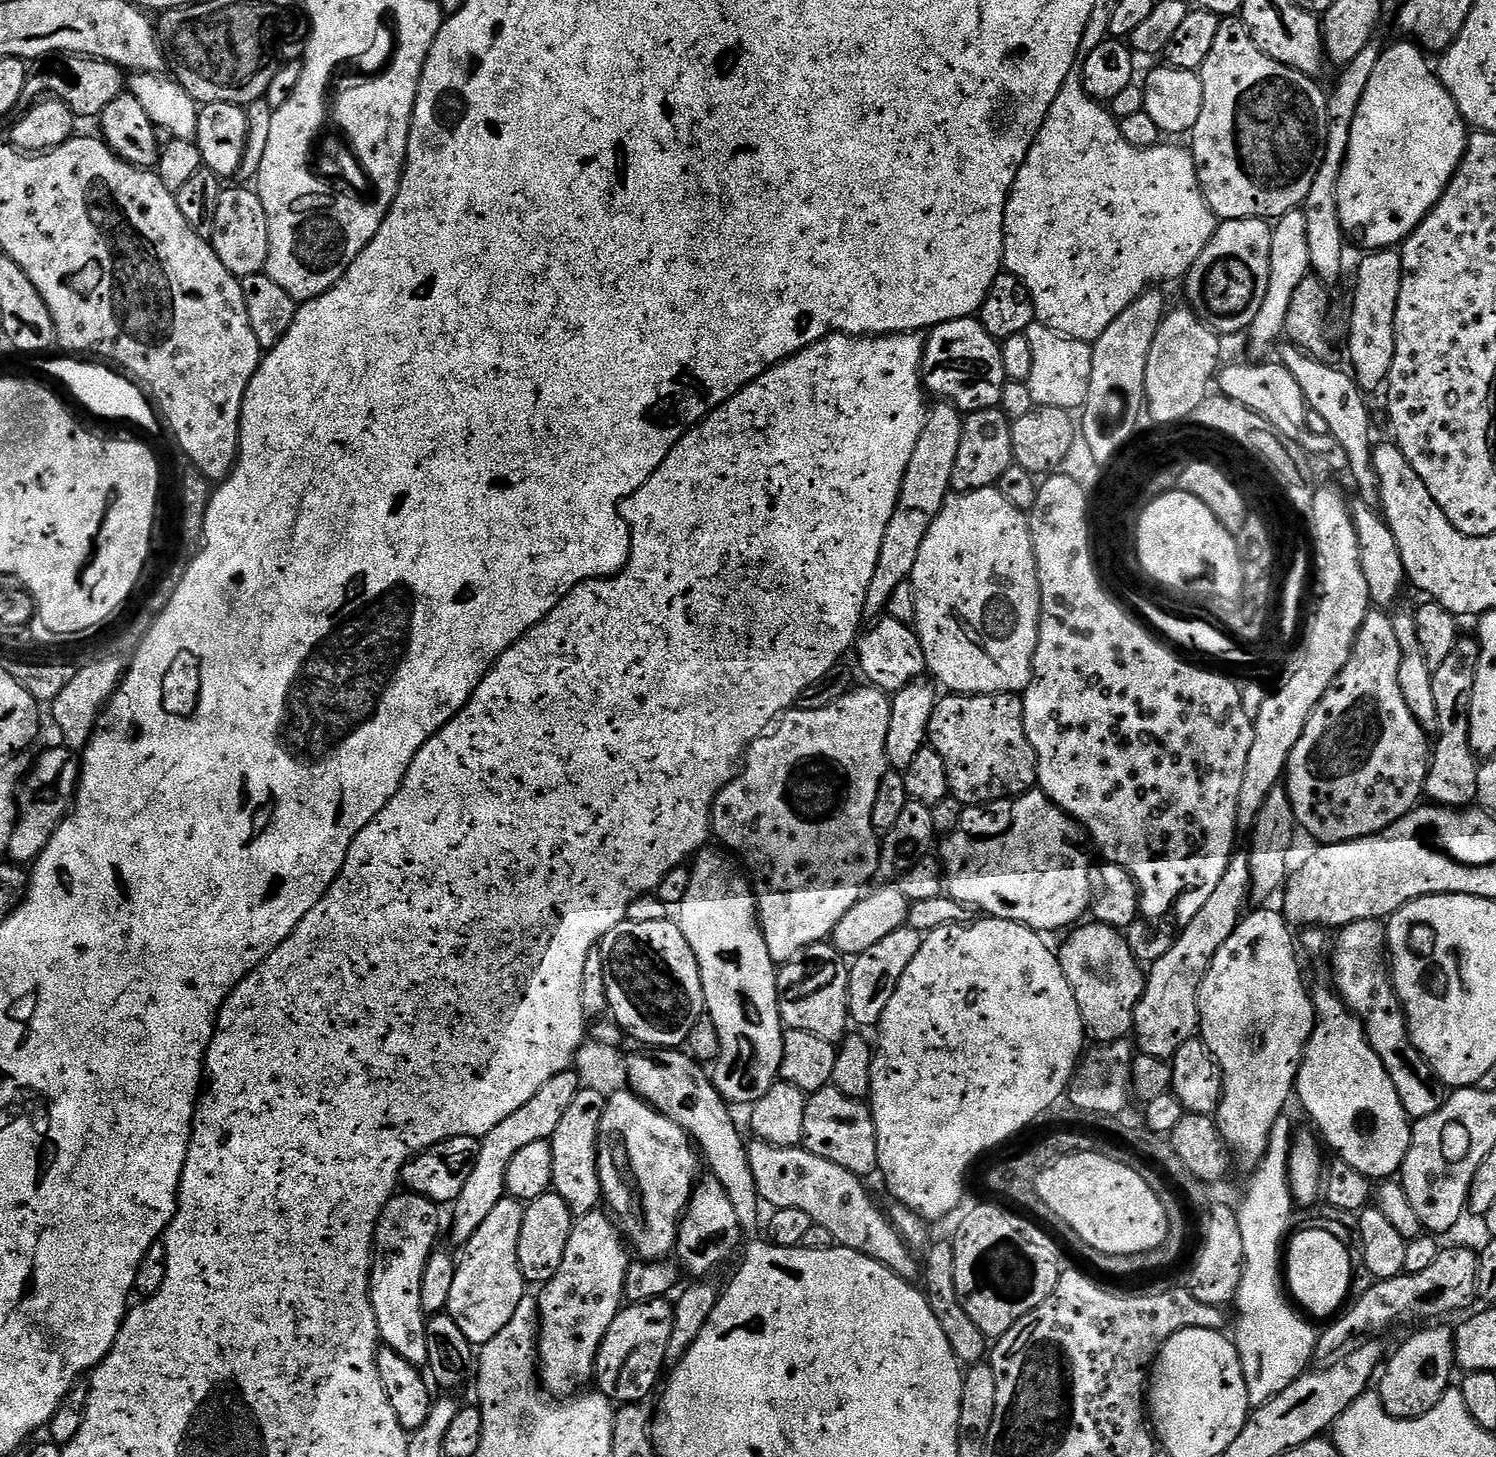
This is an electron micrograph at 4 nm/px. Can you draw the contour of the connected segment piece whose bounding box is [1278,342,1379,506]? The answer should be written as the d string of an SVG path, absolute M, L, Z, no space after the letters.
M1291 342L1285 345L1278 356L1279 363L1284 364L1286 370L1300 384L1307 407L1322 415L1326 421L1328 433L1336 439L1338 445L1344 448L1348 462L1347 471L1358 488L1361 503L1377 505L1379 503L1379 480L1372 460L1374 442L1370 440L1370 414L1364 402L1365 395L1356 383L1355 377L1346 370L1345 373L1332 367L1334 366L1332 364L1314 359Z

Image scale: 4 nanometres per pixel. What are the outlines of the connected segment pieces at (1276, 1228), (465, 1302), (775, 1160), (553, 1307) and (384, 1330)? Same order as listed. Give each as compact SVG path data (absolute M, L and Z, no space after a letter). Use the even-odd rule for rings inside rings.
M1282 1115L1274 1122L1266 1154L1251 1173L1252 1185L1244 1201L1238 1204L1236 1214L1238 1226L1242 1226L1244 1273L1234 1301L1234 1308L1240 1311L1240 1317L1234 1320L1234 1343L1242 1362L1248 1402L1252 1408L1261 1408L1304 1375L1311 1365L1309 1362L1315 1357L1318 1335L1308 1324L1310 1322L1294 1307L1282 1283L1282 1249L1289 1235L1288 1219L1294 1209L1288 1182L1288 1155L1292 1153L1294 1131L1288 1119L1287 1115Z
M505 1198L490 1210L490 1215L474 1230L474 1238L463 1245L461 1256L458 1256L454 1282L450 1289L447 1315L458 1322L458 1330L466 1334L466 1338L473 1346L483 1346L502 1332L506 1322L514 1318L514 1310L518 1310L518 1302L526 1295L526 1281L520 1263L518 1262L518 1238L522 1234L522 1218L524 1217L525 1205L519 1200Z
M753 1139L747 1147L757 1194L765 1205L772 1204L773 1209L806 1210L813 1224L826 1226L826 1230L834 1234L839 1247L869 1256L899 1276L912 1278L915 1272L917 1275L918 1260L912 1257L915 1256L913 1249L900 1237L889 1213L885 1209L883 1212L872 1201L861 1177L834 1162L826 1162L826 1158L818 1158L818 1154L810 1154L803 1146L779 1148L764 1140Z
M607 1211L591 1212L573 1223L558 1274L538 1292L538 1375L549 1397L571 1398L593 1383L602 1338L606 1338L610 1322L614 1322L625 1303L628 1254L629 1245L617 1221Z
M401 1191L388 1201L372 1233L372 1269L368 1275L368 1296L374 1306L380 1339L417 1366L428 1363L428 1333L421 1305L423 1271L440 1232L441 1209L417 1192Z

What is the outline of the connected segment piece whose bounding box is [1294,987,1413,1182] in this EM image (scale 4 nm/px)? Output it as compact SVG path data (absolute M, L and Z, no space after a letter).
M1331 987L1328 988L1320 988L1311 993L1312 1004L1316 1007L1316 1029L1304 1051L1294 1092L1298 1100L1300 1096L1300 1104L1316 1123L1317 1130L1324 1135L1323 1143L1328 1143L1336 1151L1335 1155L1354 1170L1373 1182L1383 1182L1401 1171L1411 1146L1413 1121L1400 1100L1396 1082L1390 1078L1386 1066L1370 1046L1368 1035L1364 1032L1364 1023L1344 1005Z

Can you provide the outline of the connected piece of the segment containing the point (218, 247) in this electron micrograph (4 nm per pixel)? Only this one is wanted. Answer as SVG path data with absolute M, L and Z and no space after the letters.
M238 186L242 188L228 188L225 187L220 193L218 198L218 210L214 213L214 234L210 241L212 248L218 254L218 258L222 262L222 266L226 266L226 270L230 270L230 274L237 278L243 278L245 276L259 276L267 269L268 266L268 251L270 250L270 230L268 229L268 223L266 222L266 206L262 206L262 198L248 186Z

